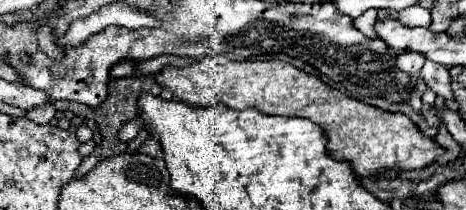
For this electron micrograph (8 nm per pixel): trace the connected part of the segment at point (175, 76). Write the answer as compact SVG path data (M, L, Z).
M205 56L201 62L185 68L163 68L157 74L157 82L189 106L215 106L223 102L235 110L253 106L263 114L309 118L325 130L329 138L327 150L335 158L351 162L355 174L361 178L375 176L381 170L421 170L431 166L433 160L445 152L435 140L423 136L409 116L355 100L327 86L315 74L307 74L283 60L231 62L225 56Z

